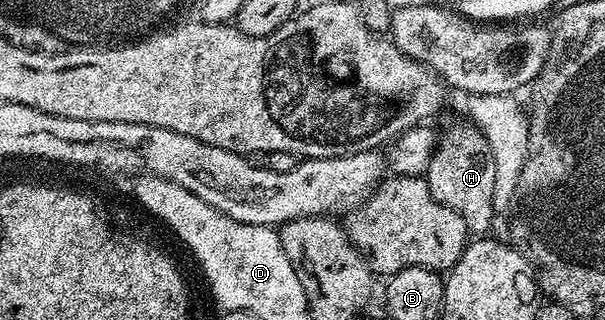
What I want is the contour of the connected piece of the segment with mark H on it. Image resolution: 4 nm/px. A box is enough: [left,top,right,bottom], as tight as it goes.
[424,125,497,235]

